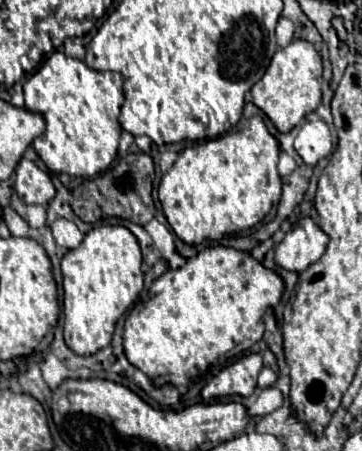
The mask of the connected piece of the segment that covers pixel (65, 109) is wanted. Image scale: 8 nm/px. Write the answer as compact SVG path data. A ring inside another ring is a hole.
M52 52L44 64L24 82L25 107L44 118L46 130L32 146L48 172L90 178L104 172L116 158L120 124L118 114L124 102L122 74L90 70L82 60Z

